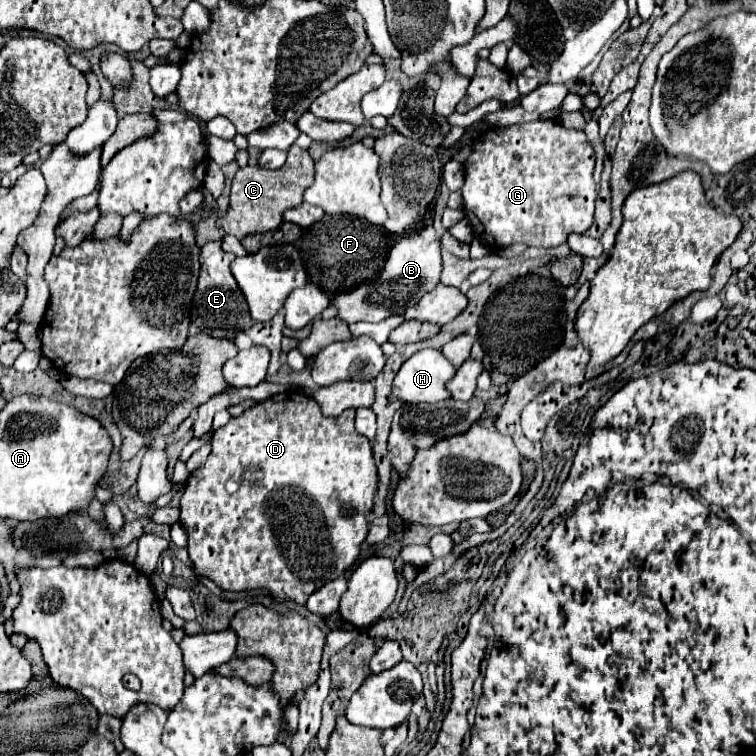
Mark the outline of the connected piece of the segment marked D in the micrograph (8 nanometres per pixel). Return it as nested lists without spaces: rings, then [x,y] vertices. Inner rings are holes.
[[[292,390],[254,404],[242,416],[232,418],[224,428],[216,430],[216,434],[212,438],[212,452],[210,452],[208,460],[190,474],[190,478],[186,482],[186,490],[180,498],[180,524],[184,526],[184,530],[188,534],[188,554],[196,566],[196,574],[210,578],[224,590],[266,588],[276,600],[294,600],[298,604],[306,604],[308,596],[314,590],[318,590],[320,586],[324,586],[326,582],[330,582],[334,578],[340,578],[346,572],[346,568],[350,568],[354,564],[354,560],[360,552],[360,544],[364,542],[364,538],[368,534],[368,514],[374,504],[376,482],[378,482],[378,476],[376,476],[376,464],[372,458],[372,446],[366,436],[362,436],[354,430],[354,410],[352,408],[346,408],[340,416],[326,418],[326,416],[322,416],[322,412],[312,396],[292,392]],[[228,482],[234,482],[234,490],[230,490],[226,486]],[[306,572],[310,572],[312,578],[306,578],[304,576]]]

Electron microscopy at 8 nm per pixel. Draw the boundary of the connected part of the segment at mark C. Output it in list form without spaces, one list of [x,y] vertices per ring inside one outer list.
[[[296,144],[290,146],[286,166],[278,170],[262,170],[258,166],[246,166],[236,172],[232,180],[232,192],[230,192],[230,208],[228,212],[218,218],[218,226],[226,232],[242,240],[248,234],[254,232],[268,232],[282,224],[284,212],[288,208],[294,208],[302,204],[304,190],[314,180],[314,160],[310,154]]]

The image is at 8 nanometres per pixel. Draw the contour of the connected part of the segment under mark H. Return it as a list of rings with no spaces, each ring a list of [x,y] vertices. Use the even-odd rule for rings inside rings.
[[[424,348],[402,364],[392,382],[392,394],[408,404],[434,404],[446,400],[450,394],[444,384],[454,372],[456,368],[440,350]]]

